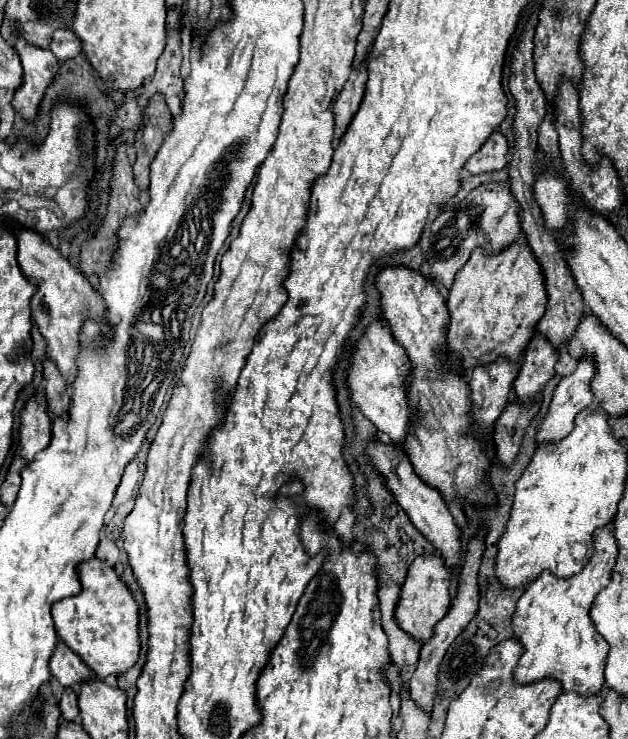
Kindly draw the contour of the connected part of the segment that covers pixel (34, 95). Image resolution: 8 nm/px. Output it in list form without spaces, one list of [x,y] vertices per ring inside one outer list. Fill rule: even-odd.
[[[17,40],[15,50],[23,64],[23,84],[19,90],[15,90],[11,104],[19,116],[31,122],[37,116],[45,90],[57,74],[59,66],[57,58],[49,50],[29,48],[29,44],[21,44],[21,40]]]

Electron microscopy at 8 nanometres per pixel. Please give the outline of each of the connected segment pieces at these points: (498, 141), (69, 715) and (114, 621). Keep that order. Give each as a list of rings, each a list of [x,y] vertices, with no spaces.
[[[495,130],[487,142],[479,148],[479,152],[475,152],[465,168],[471,172],[471,174],[483,174],[483,172],[495,172],[495,170],[503,170],[505,164],[507,164],[507,152],[509,152],[509,146],[507,146],[507,140],[505,136]]]
[[[65,688],[65,690],[63,690],[63,696],[61,696],[61,700],[59,700],[59,710],[61,710],[61,716],[63,716],[67,722],[77,720],[77,716],[79,716],[77,694],[75,694],[71,688]]]
[[[99,558],[83,562],[79,566],[79,578],[83,590],[77,596],[53,604],[55,632],[101,680],[109,674],[123,674],[137,662],[141,650],[135,596],[115,570]]]

